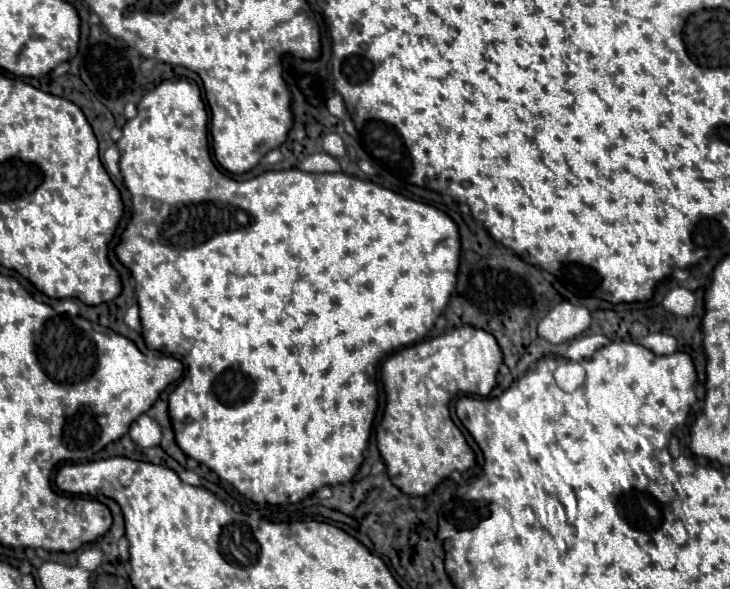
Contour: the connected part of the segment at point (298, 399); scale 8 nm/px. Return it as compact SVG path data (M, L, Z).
M166 80L140 100L136 118L124 124L122 138L116 142L120 150L120 172L124 186L132 196L132 216L114 252L136 282L134 292L140 306L142 338L146 348L168 356L172 354L186 364L186 376L168 398L170 422L180 450L196 462L208 466L218 474L220 480L226 480L244 498L256 504L296 504L322 486L351 481L358 472L378 406L374 372L378 364L394 350L424 340L428 330L434 326L434 320L446 308L456 286L460 256L456 238L460 242L460 236L452 218L438 208L410 200L370 180L346 176L342 172L310 174L292 168L264 172L244 182L232 180L224 176L210 158L206 124L206 108L194 82Z

